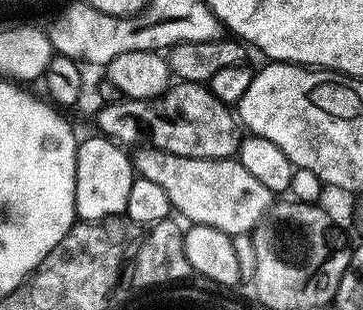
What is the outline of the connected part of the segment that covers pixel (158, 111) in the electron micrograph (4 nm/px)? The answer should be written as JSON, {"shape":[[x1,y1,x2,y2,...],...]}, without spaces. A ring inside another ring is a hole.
{"shape":[[174,82,152,101,125,98,119,101,119,104,104,105,98,112,97,131,115,142,129,144,137,138,142,124,147,124,150,127,149,143,155,148,184,158,229,160,244,139,237,115,214,97,206,84]]}

